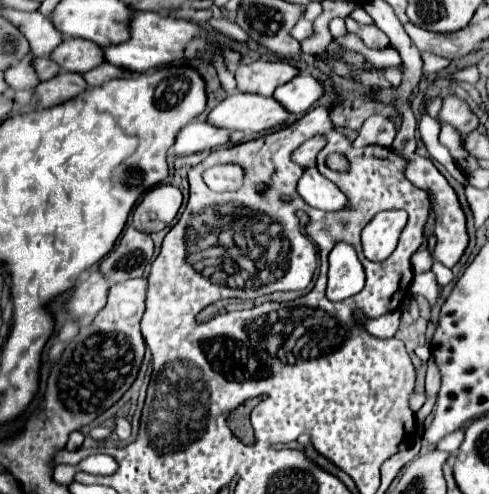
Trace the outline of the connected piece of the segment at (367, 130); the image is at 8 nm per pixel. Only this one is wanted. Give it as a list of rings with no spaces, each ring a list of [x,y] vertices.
[[[376,114],[364,122],[356,140],[354,140],[354,147],[364,148],[364,146],[379,145],[390,148],[396,133],[394,122]]]

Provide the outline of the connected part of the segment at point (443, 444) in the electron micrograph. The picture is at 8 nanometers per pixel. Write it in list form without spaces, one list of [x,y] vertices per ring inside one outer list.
[[[461,429],[456,430],[442,438],[438,442],[436,449],[447,452],[453,452],[460,447],[463,440],[464,440],[464,431]]]

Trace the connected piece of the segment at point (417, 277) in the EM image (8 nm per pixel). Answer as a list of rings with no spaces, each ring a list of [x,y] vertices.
[[[428,271],[424,274],[415,274],[410,285],[410,292],[413,295],[424,296],[430,303],[431,307],[434,307],[437,303],[439,292],[436,276],[432,271]]]

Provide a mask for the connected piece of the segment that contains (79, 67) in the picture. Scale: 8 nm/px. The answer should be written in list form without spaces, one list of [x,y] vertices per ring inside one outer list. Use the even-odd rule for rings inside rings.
[[[66,38],[56,52],[50,56],[52,62],[56,62],[62,70],[68,72],[88,72],[94,66],[98,66],[102,58],[102,50],[98,44],[82,38]]]

